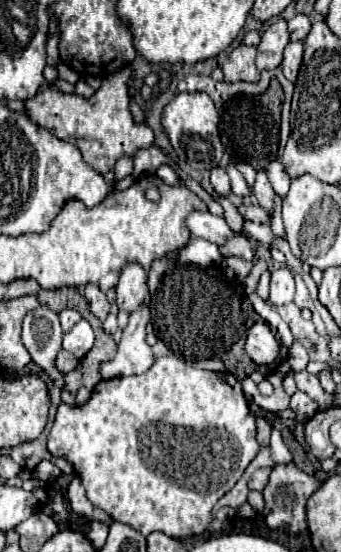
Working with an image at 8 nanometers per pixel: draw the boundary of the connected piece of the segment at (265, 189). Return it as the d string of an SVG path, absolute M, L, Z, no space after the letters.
M258 170L256 174L256 184L254 184L254 196L258 200L258 204L268 212L268 216L272 218L274 214L274 196L276 192L272 190L272 184L266 178L266 170Z

